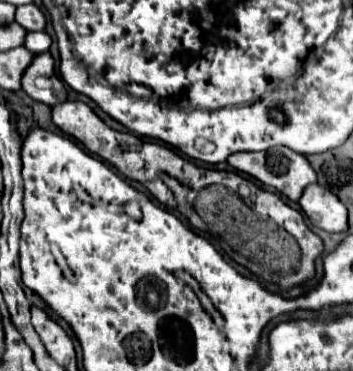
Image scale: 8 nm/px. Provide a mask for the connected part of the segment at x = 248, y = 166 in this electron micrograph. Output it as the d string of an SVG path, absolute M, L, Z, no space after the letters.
M274 147L270 151L260 151L260 153L258 151L244 151L244 153L238 153L238 155L230 155L228 163L238 171L244 171L244 173L256 177L264 185L274 187L278 193L286 195L290 201L298 201L302 197L304 187L310 185L310 183L316 183L314 169L306 161L306 157L298 155L296 151L292 151L288 147Z

